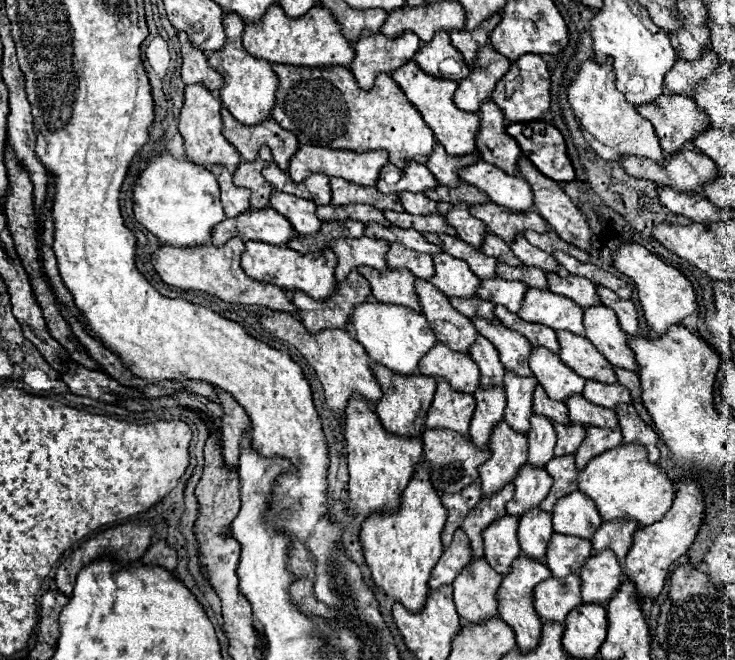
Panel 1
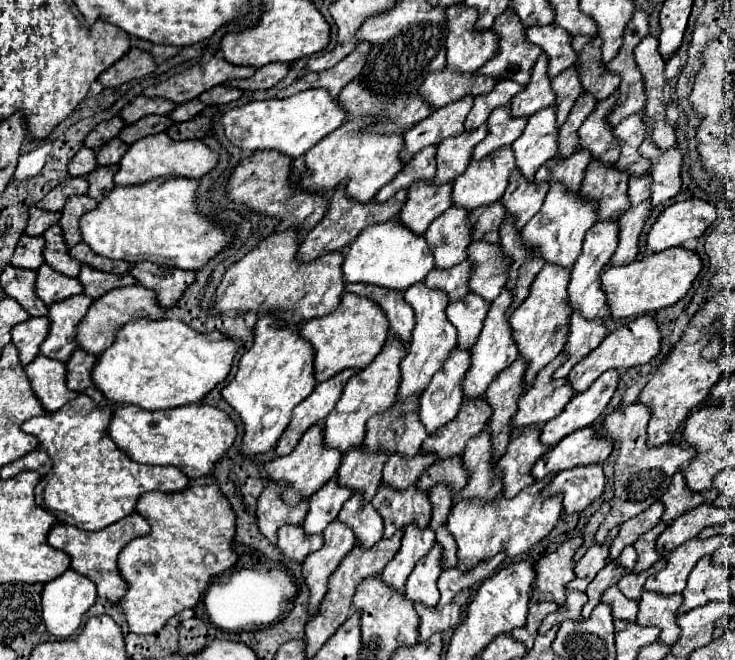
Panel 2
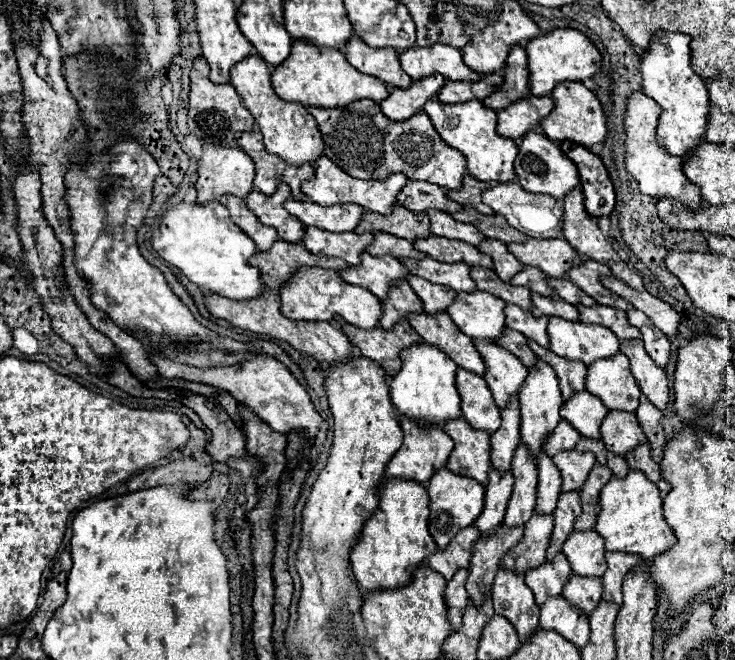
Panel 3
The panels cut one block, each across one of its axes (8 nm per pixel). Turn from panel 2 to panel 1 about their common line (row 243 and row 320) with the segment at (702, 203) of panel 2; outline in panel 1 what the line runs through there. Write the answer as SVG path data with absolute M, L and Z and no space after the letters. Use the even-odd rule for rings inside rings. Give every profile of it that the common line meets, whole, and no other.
M622 244L614 256L614 266L622 274L626 274L634 280L640 304L644 308L644 316L656 334L664 334L664 330L682 324L682 320L686 316L698 312L696 292L694 292L692 284L686 280L686 276L678 268L668 266L662 260L658 260L656 256L652 256L644 246Z

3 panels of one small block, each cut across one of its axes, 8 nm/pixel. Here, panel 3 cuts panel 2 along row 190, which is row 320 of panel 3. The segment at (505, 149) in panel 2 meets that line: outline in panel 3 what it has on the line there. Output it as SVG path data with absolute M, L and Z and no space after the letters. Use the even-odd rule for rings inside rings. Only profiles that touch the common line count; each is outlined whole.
M480 290L458 292L456 302L452 302L446 312L466 336L496 340L506 328L504 304L506 302L500 302L500 298L492 298L492 294L484 294Z

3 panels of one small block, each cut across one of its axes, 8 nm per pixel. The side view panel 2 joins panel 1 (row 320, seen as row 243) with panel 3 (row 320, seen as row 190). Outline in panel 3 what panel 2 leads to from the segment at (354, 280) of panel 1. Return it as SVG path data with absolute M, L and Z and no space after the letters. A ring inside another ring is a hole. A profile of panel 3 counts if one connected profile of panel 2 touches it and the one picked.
M334 316L334 320L340 324L342 332L348 336L350 342L362 352L362 356L374 360L388 376L396 376L400 370L400 352L412 344L422 344L424 340L412 330L406 318L400 318L396 326L390 330L384 328L374 328L374 330L364 330L356 328L348 322L344 322L340 316Z

